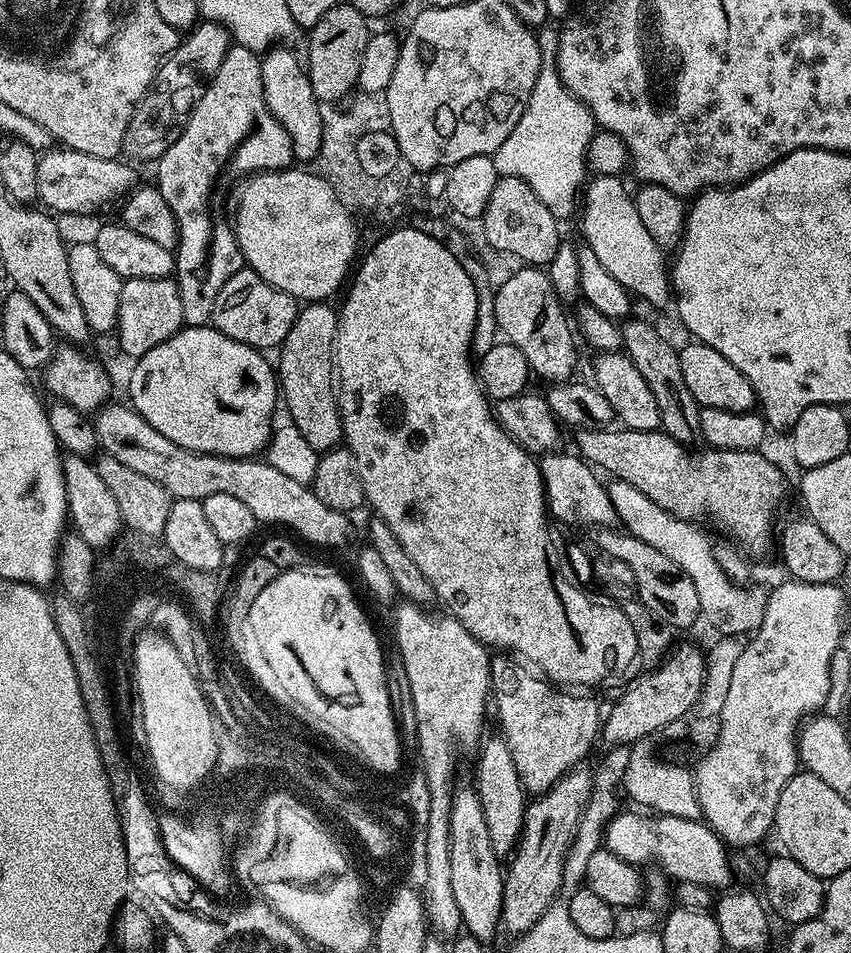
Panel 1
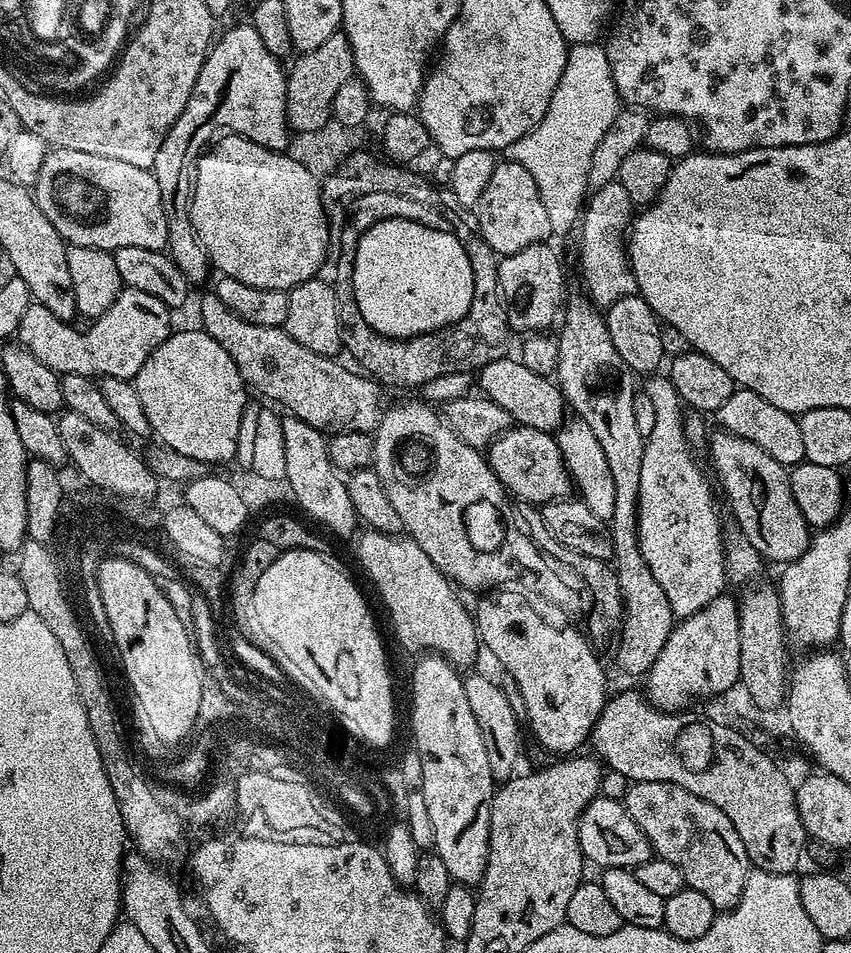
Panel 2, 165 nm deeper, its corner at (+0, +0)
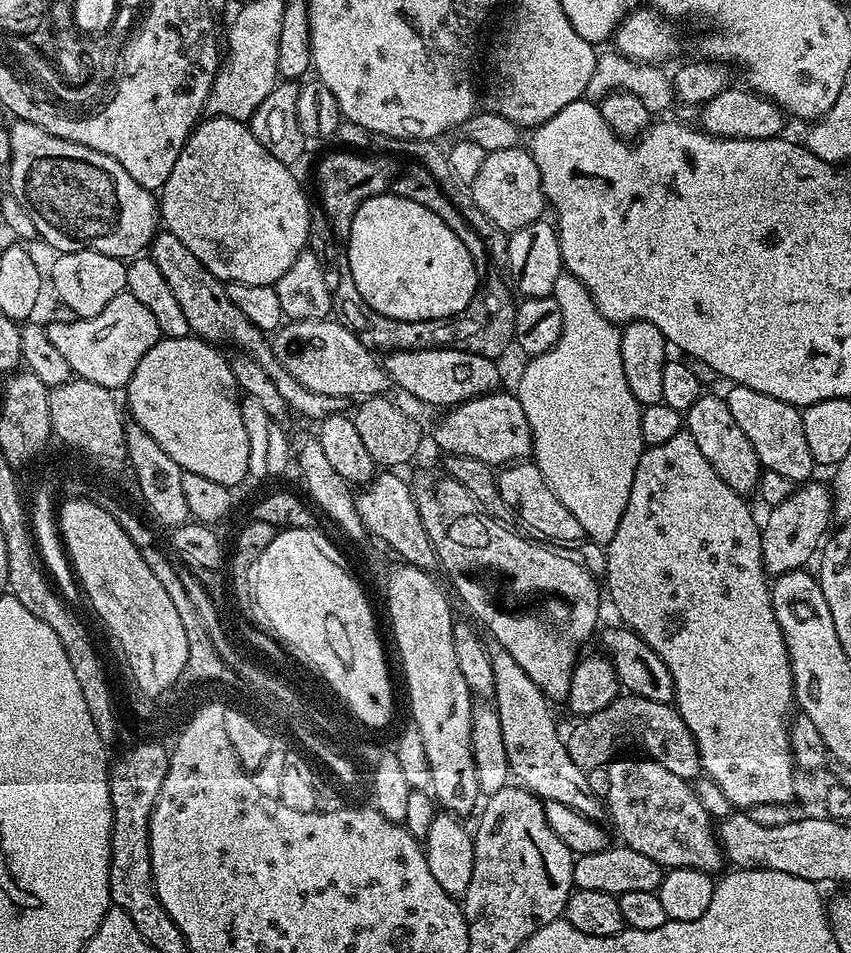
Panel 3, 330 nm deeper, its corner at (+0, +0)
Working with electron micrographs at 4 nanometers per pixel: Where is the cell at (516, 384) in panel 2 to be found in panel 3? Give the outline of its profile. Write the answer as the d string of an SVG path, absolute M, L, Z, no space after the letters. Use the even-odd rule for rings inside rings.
M427 348L426 350L402 350L390 352L383 357L382 368L387 372L389 381L396 384L404 392L409 392L416 400L424 404L437 404L440 410L447 410L464 400L473 400L475 396L484 396L488 392L495 392L501 387L500 372L497 361L486 358L482 354L470 354L466 350L453 348Z

